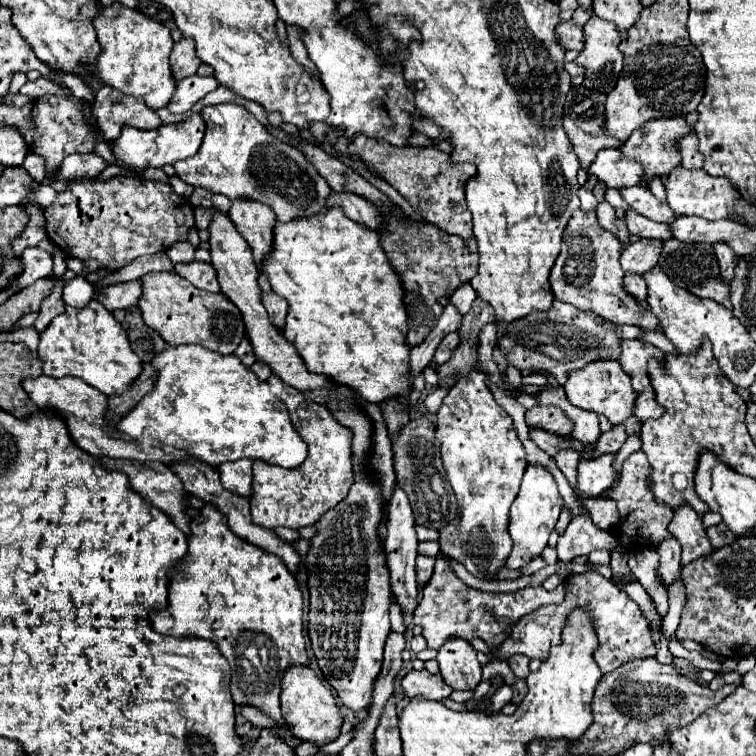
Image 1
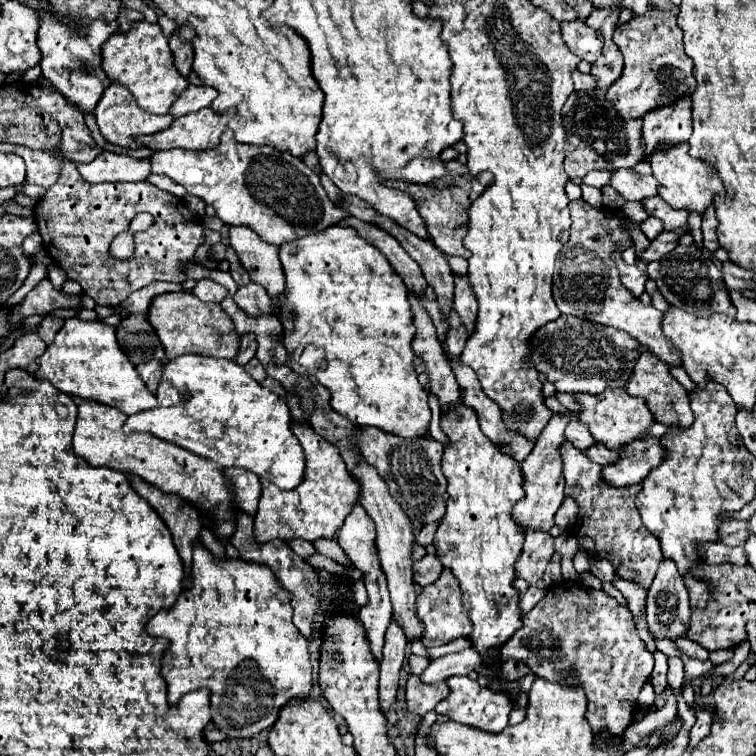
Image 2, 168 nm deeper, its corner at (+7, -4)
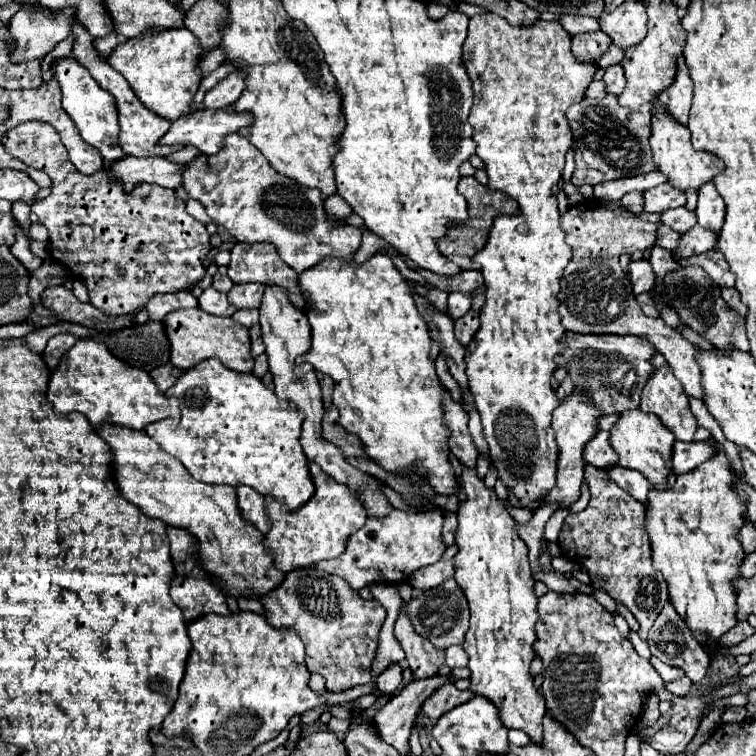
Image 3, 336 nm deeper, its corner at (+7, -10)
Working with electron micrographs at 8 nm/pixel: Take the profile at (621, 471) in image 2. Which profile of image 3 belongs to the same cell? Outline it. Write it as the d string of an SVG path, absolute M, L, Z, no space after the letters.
M675 440L673 444L673 472L685 474L699 466L701 462L709 460L717 450L705 440L705 442L681 442Z

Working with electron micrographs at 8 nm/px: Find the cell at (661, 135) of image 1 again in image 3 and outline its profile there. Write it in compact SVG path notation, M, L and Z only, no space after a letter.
M681 60L677 78L675 78L673 86L669 86L669 90L665 90L665 94L659 94L659 104L665 106L665 110L669 112L671 118L675 118L679 124L687 126L691 98L693 98L693 80L689 76L685 62Z

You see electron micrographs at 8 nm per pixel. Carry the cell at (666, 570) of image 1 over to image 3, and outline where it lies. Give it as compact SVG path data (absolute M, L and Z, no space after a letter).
M667 600L667 604L663 606L661 614L655 618L651 630L649 630L649 638L647 638L647 644L651 648L651 654L657 656L659 660L663 660L665 664L671 664L671 666L679 666L685 670L685 674L691 678L691 682L701 682L705 678L705 672L709 668L709 654L707 650L695 640L693 632L689 630L687 622L677 614L677 610L673 608L673 602Z

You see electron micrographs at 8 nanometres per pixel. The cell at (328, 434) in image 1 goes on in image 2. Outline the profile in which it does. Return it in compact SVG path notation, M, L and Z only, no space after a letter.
M293 424L293 432L299 438L301 448L305 452L305 462L307 462L305 478L299 484L299 488L295 488L295 490L281 490L271 482L263 482L261 484L263 486L263 494L261 494L259 510L255 514L255 528L257 530L253 532L253 534L257 534L255 538L261 544L269 542L269 540L275 540L275 538L281 538L281 540L301 538L301 540L307 540L307 542L315 542L319 538L335 538L337 532L341 530L341 524L345 522L345 516L349 516L349 512L353 510L353 506L359 500L359 486L347 474L345 462L339 456L339 448L335 444L327 442L323 436L317 436L317 432L313 432L309 426L307 428L305 428L305 424L297 424L297 426L299 426L299 430L295 430L295 424Z

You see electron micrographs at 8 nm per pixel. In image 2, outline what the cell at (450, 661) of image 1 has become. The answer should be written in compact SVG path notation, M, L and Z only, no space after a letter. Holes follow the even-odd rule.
M451 676L447 680L447 684L451 686L451 694L435 706L437 714L447 714L449 720L459 722L459 724L467 724L467 726L475 726L483 732L495 732L497 734L507 726L509 712L513 710L513 704L505 696L505 693L489 690L489 688L481 688L477 682L469 680L467 676ZM489 706L495 706L495 708L489 710Z

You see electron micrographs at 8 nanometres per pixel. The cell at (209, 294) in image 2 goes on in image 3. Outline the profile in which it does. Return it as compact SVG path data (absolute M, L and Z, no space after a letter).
M215 288L203 290L203 294L199 296L199 308L209 314L215 314L215 316L231 316L235 312L235 308L229 304L227 296Z

